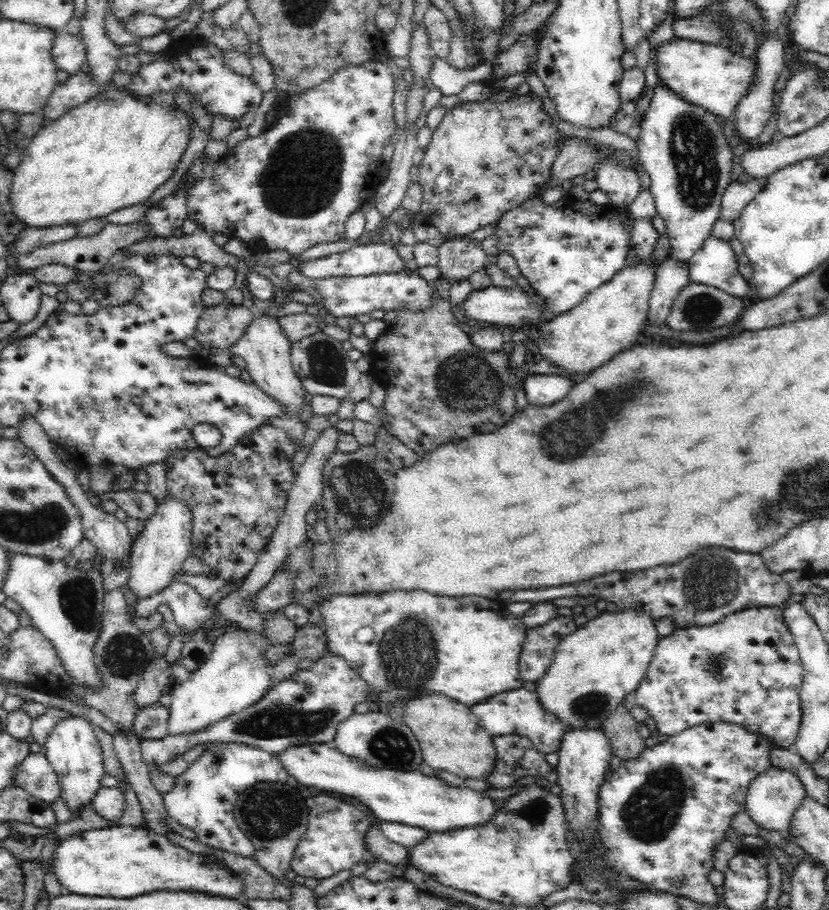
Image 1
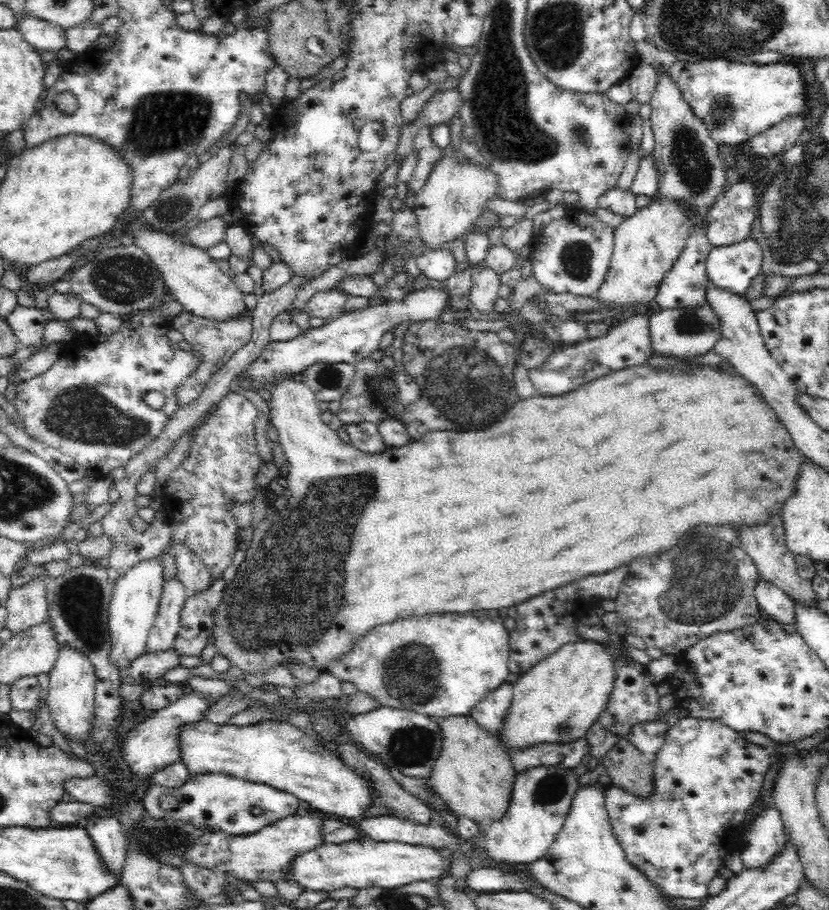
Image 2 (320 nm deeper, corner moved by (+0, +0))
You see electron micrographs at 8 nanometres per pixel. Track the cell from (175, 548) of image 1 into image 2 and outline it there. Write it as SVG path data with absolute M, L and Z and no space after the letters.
M154 557L153 559L135 563L135 565L131 566L122 576L119 576L113 584L113 593L109 604L108 630L110 633L110 642L112 642L113 645L113 664L117 667L120 674L125 674L125 678L132 661L146 652L147 636L154 622L156 610L158 610L158 602L160 602L164 582L165 579L162 575L160 559L159 557Z

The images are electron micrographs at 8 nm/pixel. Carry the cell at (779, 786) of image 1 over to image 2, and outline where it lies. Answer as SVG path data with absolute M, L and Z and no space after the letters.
M770 805L753 820L745 843L739 846L742 864L747 870L766 870L787 844L781 814Z

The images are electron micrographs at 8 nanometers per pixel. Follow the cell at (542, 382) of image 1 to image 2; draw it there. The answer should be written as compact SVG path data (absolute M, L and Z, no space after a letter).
M653 306L652 310L647 310L646 313L629 316L622 321L618 321L615 325L612 325L608 334L602 337L580 341L568 345L563 349L553 350L552 354L544 360L544 364L540 368L528 371L537 395L541 395L542 397L563 396L564 394L569 394L570 391L578 390L580 386L584 386L584 383L592 382L597 378L618 372L619 370L629 369L630 367L640 366L646 363L646 358L652 355L652 349L650 349L649 315L654 308Z

